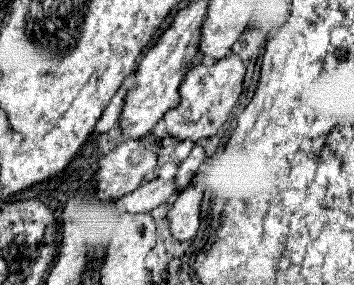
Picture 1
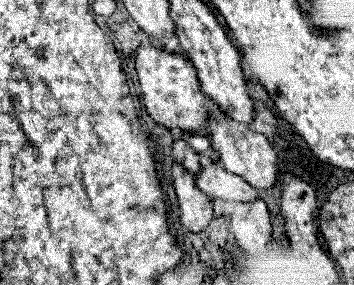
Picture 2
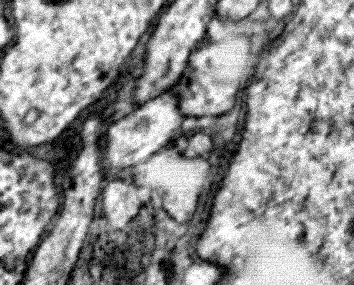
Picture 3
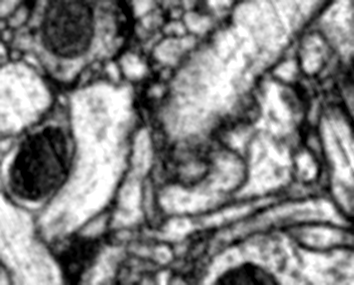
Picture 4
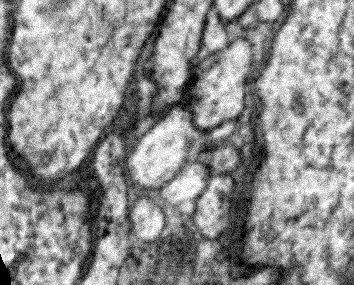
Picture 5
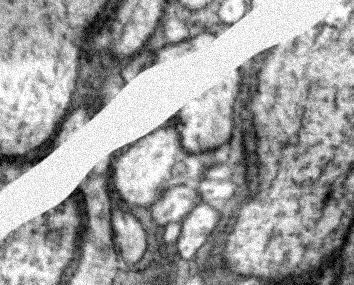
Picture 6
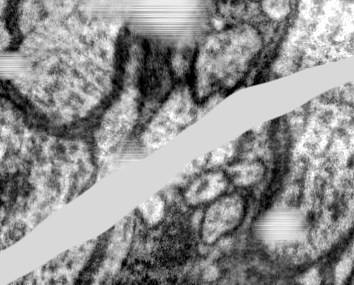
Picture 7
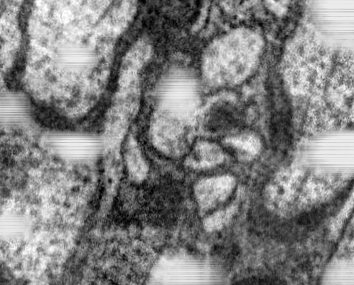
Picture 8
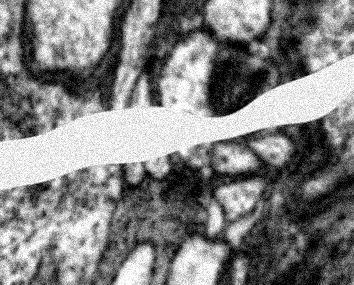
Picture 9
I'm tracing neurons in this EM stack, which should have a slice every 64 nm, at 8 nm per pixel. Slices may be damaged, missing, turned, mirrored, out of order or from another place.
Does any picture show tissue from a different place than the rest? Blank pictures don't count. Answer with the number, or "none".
4

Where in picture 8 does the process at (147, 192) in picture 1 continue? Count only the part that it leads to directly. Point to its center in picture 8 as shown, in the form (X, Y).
(207, 156)

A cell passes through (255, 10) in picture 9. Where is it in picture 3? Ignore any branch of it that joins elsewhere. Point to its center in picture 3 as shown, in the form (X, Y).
(210, 87)

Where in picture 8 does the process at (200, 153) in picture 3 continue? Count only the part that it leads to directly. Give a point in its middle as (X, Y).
(248, 147)

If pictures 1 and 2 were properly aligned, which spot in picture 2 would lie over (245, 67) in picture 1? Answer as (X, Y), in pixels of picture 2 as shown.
(135, 62)

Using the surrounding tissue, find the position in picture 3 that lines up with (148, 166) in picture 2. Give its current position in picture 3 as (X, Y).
(225, 161)

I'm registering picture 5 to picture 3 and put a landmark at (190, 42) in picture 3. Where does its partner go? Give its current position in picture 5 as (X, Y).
(187, 60)

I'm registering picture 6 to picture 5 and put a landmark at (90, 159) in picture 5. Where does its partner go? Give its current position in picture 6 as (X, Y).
(43, 147)

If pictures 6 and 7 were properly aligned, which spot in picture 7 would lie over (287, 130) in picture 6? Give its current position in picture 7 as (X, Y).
(308, 115)

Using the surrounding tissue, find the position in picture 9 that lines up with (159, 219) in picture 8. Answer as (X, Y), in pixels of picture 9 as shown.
(181, 224)

